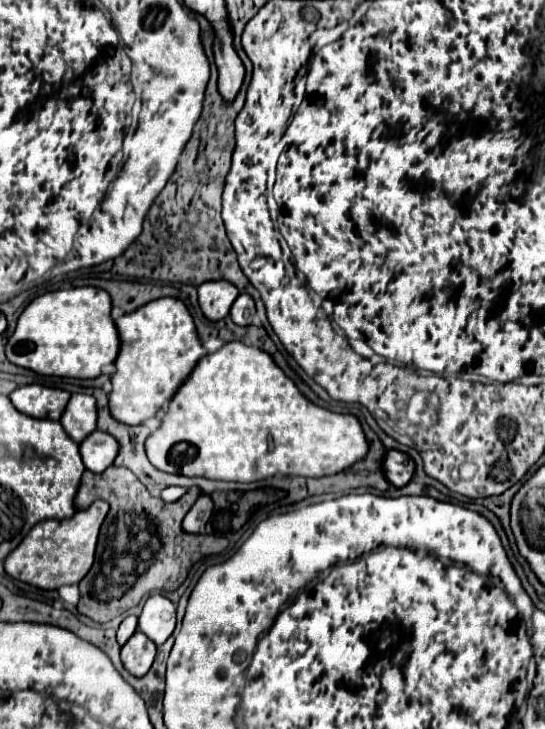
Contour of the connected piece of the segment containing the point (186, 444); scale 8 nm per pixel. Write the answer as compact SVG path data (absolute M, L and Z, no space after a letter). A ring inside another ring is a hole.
M229 342L221 350L201 358L189 380L173 396L161 428L145 442L149 462L169 474L203 476L211 480L255 482L275 474L321 478L347 470L363 460L369 442L353 414L337 414L307 400L273 358L255 346Z

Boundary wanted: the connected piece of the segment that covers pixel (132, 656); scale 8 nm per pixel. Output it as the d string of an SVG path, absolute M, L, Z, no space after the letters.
M137 630L131 640L121 648L121 660L123 666L133 674L133 676L145 676L153 664L155 658L155 644L141 632Z

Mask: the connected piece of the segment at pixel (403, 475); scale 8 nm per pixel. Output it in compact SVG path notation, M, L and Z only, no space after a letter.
M397 450L387 452L383 468L387 480L397 488L403 488L415 474L415 462L405 452L397 452Z

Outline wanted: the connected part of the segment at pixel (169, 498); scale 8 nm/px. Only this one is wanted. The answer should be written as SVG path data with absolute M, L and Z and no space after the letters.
M167 486L165 490L161 490L161 498L163 498L165 502L175 502L175 500L179 500L185 492L187 492L187 488L181 488L181 486Z

